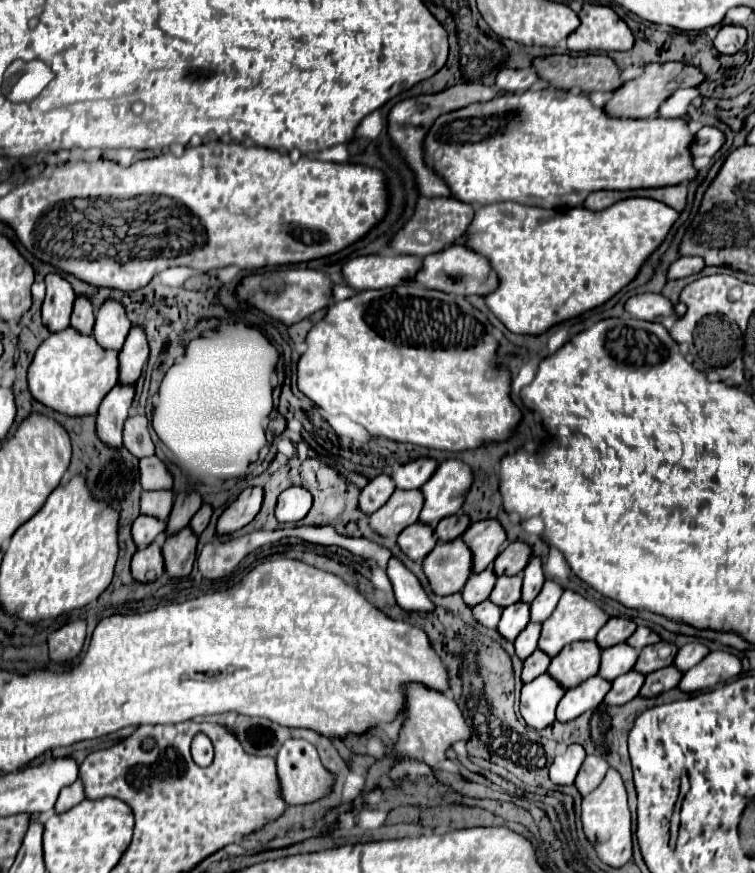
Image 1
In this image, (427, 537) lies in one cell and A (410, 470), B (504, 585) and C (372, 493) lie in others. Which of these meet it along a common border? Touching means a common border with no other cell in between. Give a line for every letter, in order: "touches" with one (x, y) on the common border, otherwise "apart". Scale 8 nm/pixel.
A: apart
B: apart
C: apart

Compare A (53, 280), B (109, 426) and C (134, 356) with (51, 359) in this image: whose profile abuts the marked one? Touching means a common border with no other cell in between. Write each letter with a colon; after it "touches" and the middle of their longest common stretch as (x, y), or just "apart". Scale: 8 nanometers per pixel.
A: touches (60, 330)
B: touches (104, 397)
C: touches (119, 366)

